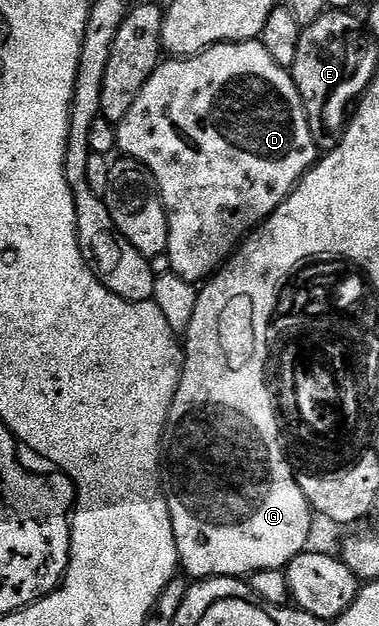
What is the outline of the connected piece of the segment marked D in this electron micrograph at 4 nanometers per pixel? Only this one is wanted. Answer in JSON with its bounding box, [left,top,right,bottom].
[117,39,319,286]

